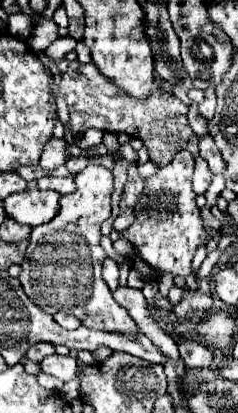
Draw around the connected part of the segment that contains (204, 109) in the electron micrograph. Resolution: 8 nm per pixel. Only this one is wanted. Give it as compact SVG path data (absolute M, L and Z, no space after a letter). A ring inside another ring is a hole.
M205 89L205 99L203 103L199 105L199 113L205 117L205 119L211 119L213 117L213 111L215 111L215 89Z

